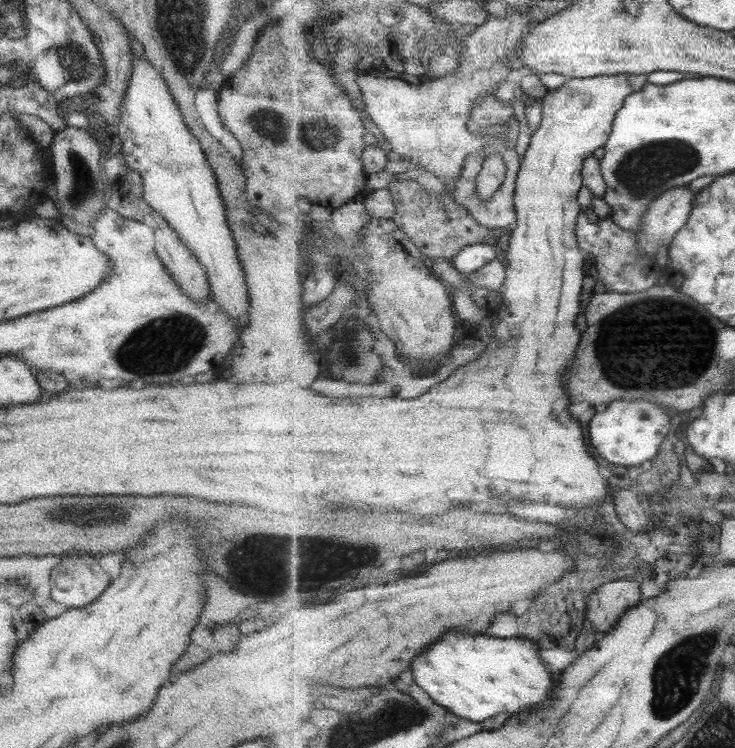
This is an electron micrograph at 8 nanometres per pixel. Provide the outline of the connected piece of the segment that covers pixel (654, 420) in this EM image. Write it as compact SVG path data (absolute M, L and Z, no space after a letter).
M614 402L612 406L604 407L598 410L590 421L590 435L592 444L606 458L610 460L609 464L613 467L624 466L642 466L648 460L653 461L660 452L664 438L672 430L672 416L666 412L666 407L652 402Z

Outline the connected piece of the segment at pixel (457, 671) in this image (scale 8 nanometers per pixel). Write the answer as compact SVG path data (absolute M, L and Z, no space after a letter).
M448 632L426 647L412 663L417 685L438 704L459 717L474 722L490 720L498 714L520 714L550 700L556 678L542 666L542 648L530 638L498 638L486 633Z

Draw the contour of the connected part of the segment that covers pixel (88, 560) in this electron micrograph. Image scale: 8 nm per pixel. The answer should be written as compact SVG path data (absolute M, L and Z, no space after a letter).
M70 554L62 556L64 564L58 564L54 570L54 577L58 575L69 574L71 577L70 588L62 589L54 585L51 589L51 598L56 602L65 604L68 609L82 608L91 602L94 602L108 586L112 580L104 568L100 566L98 555L94 554Z

